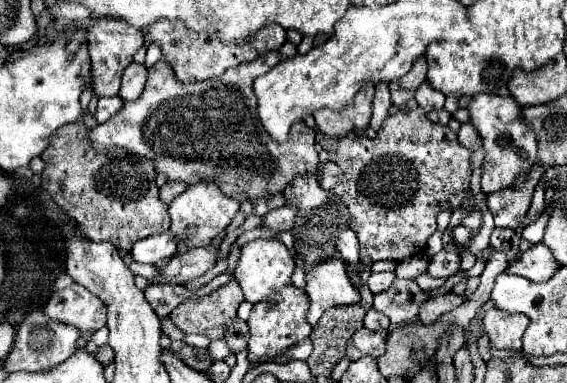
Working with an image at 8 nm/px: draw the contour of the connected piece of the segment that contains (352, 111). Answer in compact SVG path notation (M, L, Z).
M365 85L355 101L347 105L343 111L331 111L331 109L319 109L313 113L315 123L319 131L323 131L329 137L345 137L349 133L363 133L369 127L371 119L371 103L373 103L375 85Z

